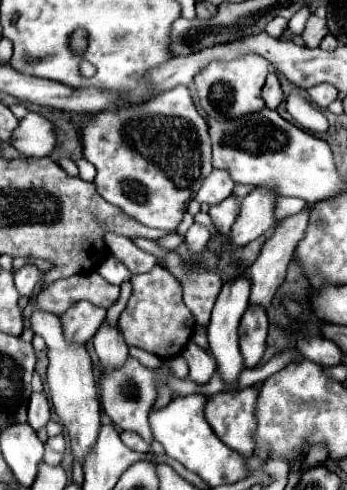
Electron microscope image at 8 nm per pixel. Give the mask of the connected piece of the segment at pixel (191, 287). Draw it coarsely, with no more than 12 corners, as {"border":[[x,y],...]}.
{"border":[[152,239],[134,243],[154,255],[184,289],[196,323],[208,325],[222,287],[218,273],[192,267]]}

